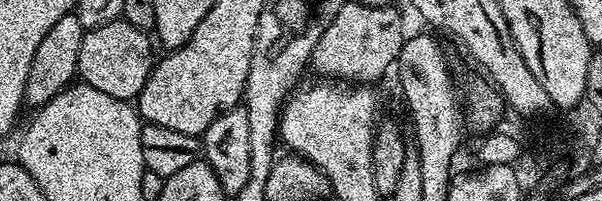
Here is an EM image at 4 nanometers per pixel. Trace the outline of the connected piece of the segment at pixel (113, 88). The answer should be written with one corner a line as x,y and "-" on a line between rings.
123,19
111,21
97,29
89,29
82,39
82,51
78,51
76,72
79,80
97,91
103,91
105,95
114,95
114,99
135,102
146,79
152,74
152,45
153,38
145,30

